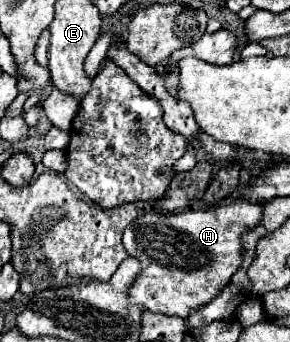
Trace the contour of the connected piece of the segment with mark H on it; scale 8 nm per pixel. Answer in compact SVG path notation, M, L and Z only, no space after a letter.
M237 199L233 203L223 203L211 209L183 209L179 213L159 213L151 211L139 215L125 231L123 231L123 245L131 257L137 257L141 263L141 275L135 279L133 287L129 289L131 303L143 305L153 313L163 315L177 315L187 319L191 311L201 309L203 305L211 303L221 289L231 281L233 273L243 263L243 249L241 237L249 229L255 229L263 219L263 203L251 203L245 199Z

